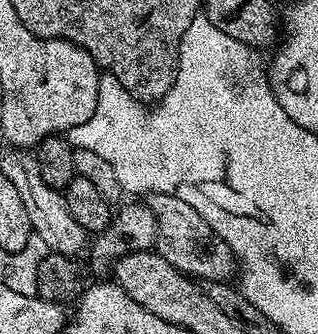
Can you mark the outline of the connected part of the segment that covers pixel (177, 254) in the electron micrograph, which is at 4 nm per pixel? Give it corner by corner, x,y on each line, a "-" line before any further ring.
169,192
151,193
145,199
145,204
155,217
153,249
161,258
168,260
168,264
203,283
224,282
231,277
230,273
235,273
234,254
228,244
224,244
224,240
220,240
220,236
210,230
208,220
204,220
204,216
200,216
192,204
184,204
184,200

